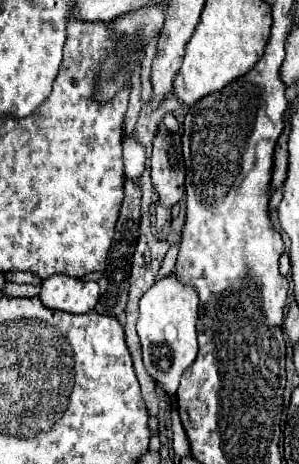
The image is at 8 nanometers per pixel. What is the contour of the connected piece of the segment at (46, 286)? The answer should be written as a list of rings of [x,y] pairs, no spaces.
[[[51,275],[43,281],[41,301],[45,307],[67,313],[87,313],[99,301],[99,285],[95,281],[81,281],[69,275]]]

